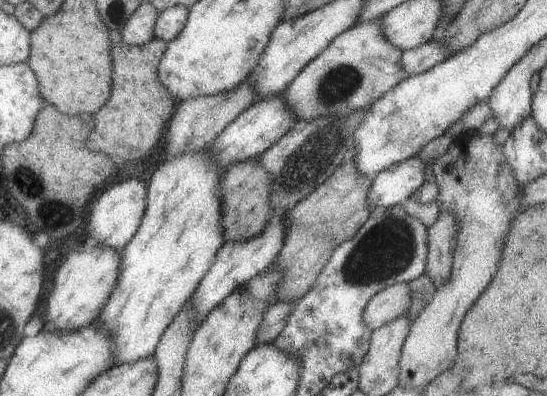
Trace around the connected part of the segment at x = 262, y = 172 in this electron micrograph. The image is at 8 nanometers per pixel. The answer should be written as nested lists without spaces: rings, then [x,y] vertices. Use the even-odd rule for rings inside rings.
[[[259,157],[248,158],[229,165],[222,176],[222,225],[226,241],[245,241],[261,234],[267,224],[270,198],[273,192],[270,172],[262,165]]]

